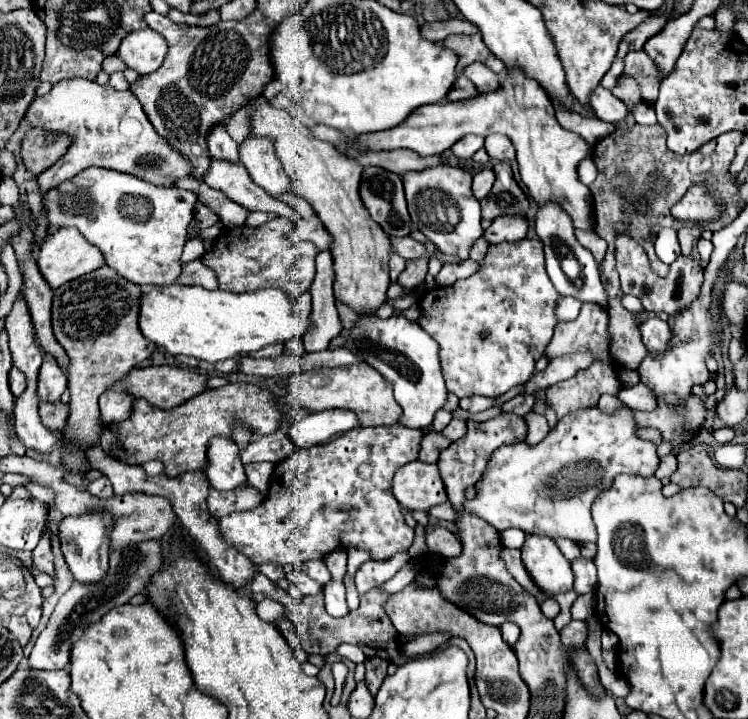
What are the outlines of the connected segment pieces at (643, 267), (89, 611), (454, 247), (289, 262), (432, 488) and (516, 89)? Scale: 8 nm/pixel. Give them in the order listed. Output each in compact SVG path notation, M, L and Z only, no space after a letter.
M618 233L616 235L616 269L620 273L620 283L622 283L622 291L626 295L634 295L642 301L646 311L652 313L668 313L668 315L676 315L682 309L690 307L690 303L694 299L698 299L700 295L700 287L704 281L702 275L702 265L698 261L694 261L692 257L684 257L680 255L672 265L670 265L670 275L668 277L658 277L648 261L646 251L642 249L642 245L638 241L634 241L628 233Z
M150 539L150 541L142 541L138 545L130 545L126 549L116 549L110 555L110 571L106 573L106 577L98 583L80 583L74 581L72 587L68 589L66 595L60 597L46 629L40 633L40 637L36 639L36 645L28 657L28 665L30 669L40 669L40 671L50 671L50 669L66 669L70 663L70 647L74 645L74 641L78 641L84 633L84 629L98 621L104 613L108 613L110 609L128 603L134 595L142 593L146 589L146 585L150 585L150 577L154 577L154 573L158 573L162 569L162 541L158 539Z
M440 165L404 175L404 189L412 223L446 255L468 259L472 243L482 237L480 203L472 193L472 175L460 167Z
M276 217L268 221L260 229L224 229L216 239L214 249L202 257L202 263L208 265L218 279L218 285L224 291L256 291L262 287L278 287L284 289L286 295L298 297L310 289L316 267L314 257L318 251L310 243L290 243L286 233L294 227L294 223L286 217Z
M422 461L406 463L396 471L392 493L406 511L428 511L448 501L438 467Z
M520 71L504 75L500 89L494 93L484 93L458 103L446 101L422 105L414 109L400 125L378 133L358 135L354 143L358 143L362 151L394 151L406 147L418 151L420 155L440 155L468 133L484 137L490 133L506 133L516 147L522 183L528 187L534 201L540 207L548 201L558 203L572 219L574 229L594 227L590 189L578 181L576 171L578 163L590 155L590 145L580 135L560 127L546 91L536 81L522 77Z

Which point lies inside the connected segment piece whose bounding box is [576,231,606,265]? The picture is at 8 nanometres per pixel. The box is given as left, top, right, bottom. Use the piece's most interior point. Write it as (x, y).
(589, 239)

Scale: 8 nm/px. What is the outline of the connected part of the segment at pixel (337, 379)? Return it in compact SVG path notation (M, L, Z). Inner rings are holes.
M366 363L298 373L290 379L288 389L290 389L290 397L294 399L294 407L306 407L310 411L350 409L360 417L362 427L394 425L398 423L398 417L402 415L402 407L396 403L392 395L392 387L374 367Z

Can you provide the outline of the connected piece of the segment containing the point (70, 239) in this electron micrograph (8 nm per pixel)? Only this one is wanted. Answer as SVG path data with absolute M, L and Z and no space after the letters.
M62 227L56 233L48 235L38 251L38 267L44 275L44 279L48 281L48 285L52 285L52 289L64 285L70 279L76 279L94 269L100 269L102 265L104 265L104 255L100 253L100 249L94 247L92 243L88 243L82 237L82 233L74 227Z

